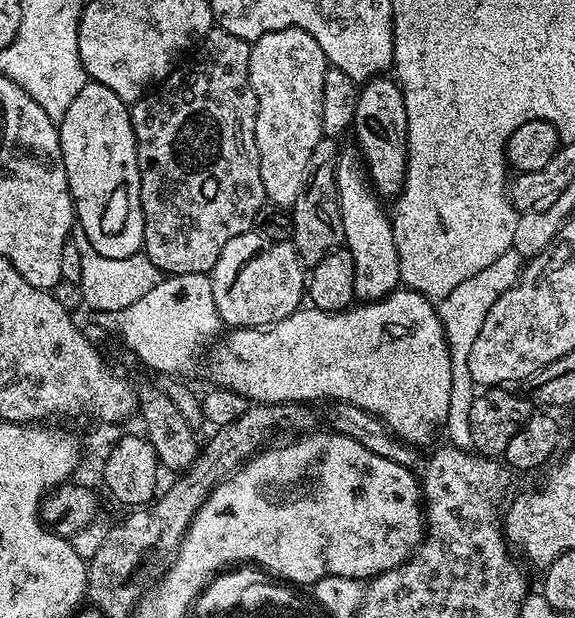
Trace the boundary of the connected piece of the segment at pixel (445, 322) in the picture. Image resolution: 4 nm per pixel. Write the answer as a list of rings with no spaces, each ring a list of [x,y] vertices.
[[[512,249],[499,255],[497,261],[490,262],[485,270],[480,270],[471,278],[466,278],[459,286],[454,286],[446,298],[437,303],[439,320],[442,322],[447,348],[450,350],[450,407],[447,411],[447,422],[444,434],[453,447],[464,451],[473,449],[473,439],[470,431],[470,408],[477,397],[476,385],[470,375],[470,351],[478,332],[482,328],[485,316],[502,293],[516,284],[524,265],[524,257]]]

